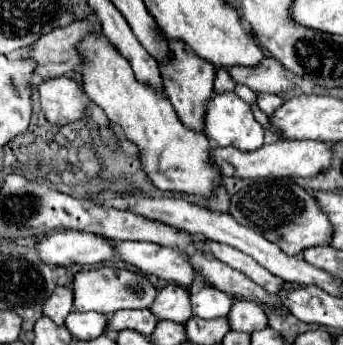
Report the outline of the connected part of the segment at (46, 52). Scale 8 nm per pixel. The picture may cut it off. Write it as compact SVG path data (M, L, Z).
M76 20L72 22L70 26L66 28L54 28L50 34L38 38L34 42L34 46L28 48L28 58L34 60L38 66L34 70L36 76L40 76L42 80L48 80L48 78L58 78L58 76L68 76L78 64L82 64L82 58L80 54L76 52L76 44L84 38L86 32L100 32L100 24L92 24L90 20Z

